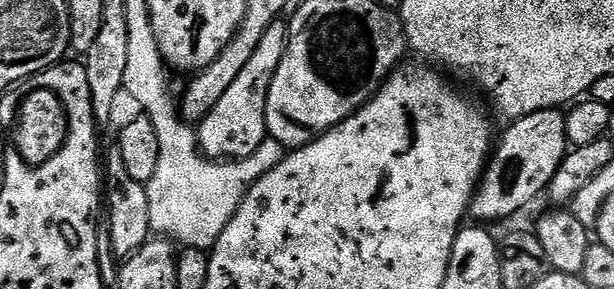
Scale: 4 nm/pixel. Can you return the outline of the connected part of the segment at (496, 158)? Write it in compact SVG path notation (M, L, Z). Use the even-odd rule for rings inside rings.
M560 109L540 110L514 118L508 123L505 135L500 135L495 149L481 176L477 193L473 196L471 214L478 223L501 222L517 214L528 202L544 195L553 183L553 177L565 155L570 153L571 143L567 136L566 115Z

